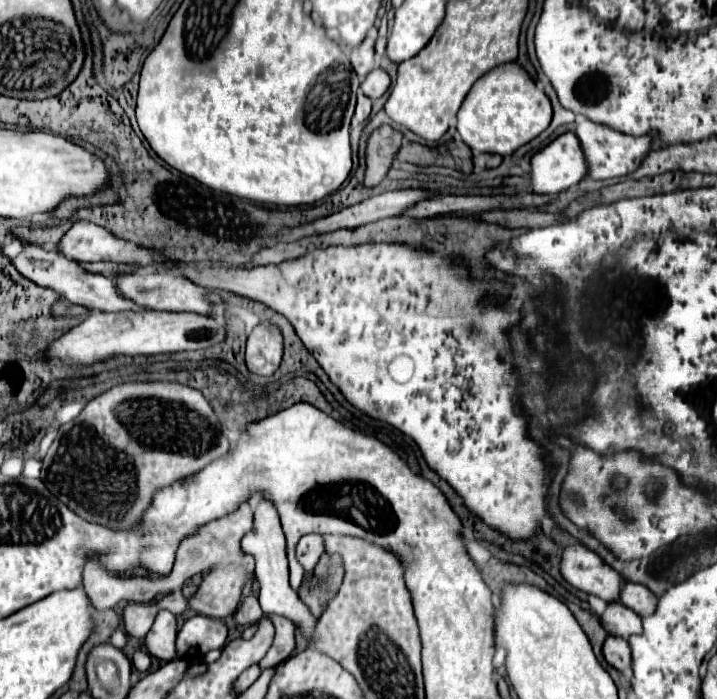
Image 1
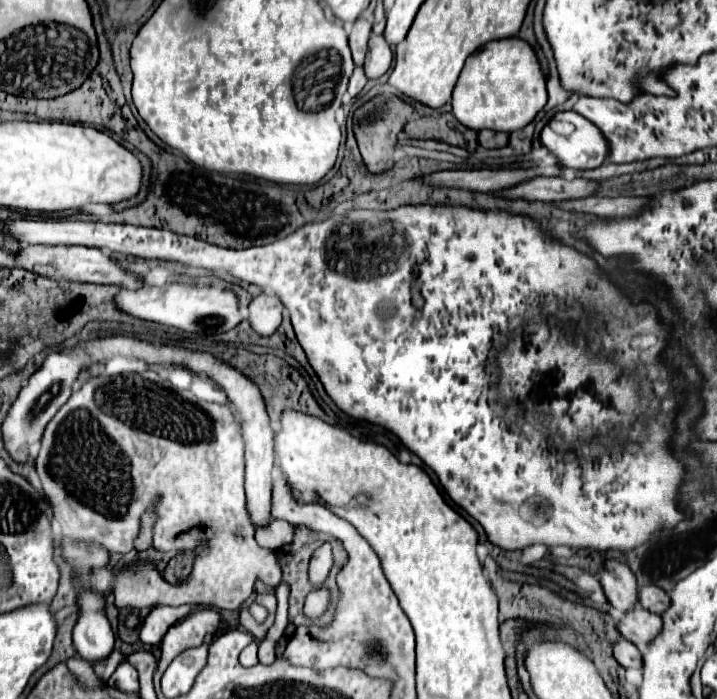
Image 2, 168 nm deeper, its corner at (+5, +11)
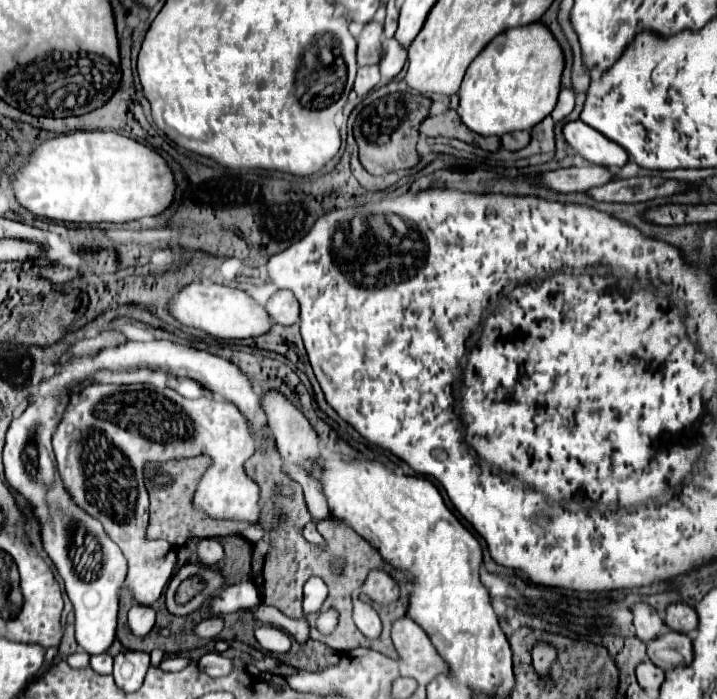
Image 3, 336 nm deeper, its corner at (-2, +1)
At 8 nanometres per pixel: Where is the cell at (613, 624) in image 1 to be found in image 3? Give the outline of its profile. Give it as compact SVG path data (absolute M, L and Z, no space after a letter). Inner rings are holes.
M668 630L648 644L648 656L662 670L670 670L678 666L678 656L684 658L684 664L690 664L694 660L692 640L686 634Z

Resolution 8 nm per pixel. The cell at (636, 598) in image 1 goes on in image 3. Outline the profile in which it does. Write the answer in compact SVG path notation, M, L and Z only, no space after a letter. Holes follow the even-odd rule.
M670 604L666 610L666 626L674 632L692 634L698 628L698 614L688 604Z

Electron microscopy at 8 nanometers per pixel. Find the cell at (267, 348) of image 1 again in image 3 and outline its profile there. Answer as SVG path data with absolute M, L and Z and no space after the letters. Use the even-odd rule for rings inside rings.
M278 290L276 294L272 294L272 298L266 302L266 310L276 324L284 324L284 326L298 322L300 318L298 300L290 290Z

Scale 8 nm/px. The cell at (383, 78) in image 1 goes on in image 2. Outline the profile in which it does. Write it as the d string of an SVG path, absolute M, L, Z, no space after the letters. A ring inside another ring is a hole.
M371 36L369 40L369 52L365 58L365 76L367 78L379 78L383 76L393 60L393 52L389 48L389 44L385 42L383 36Z

